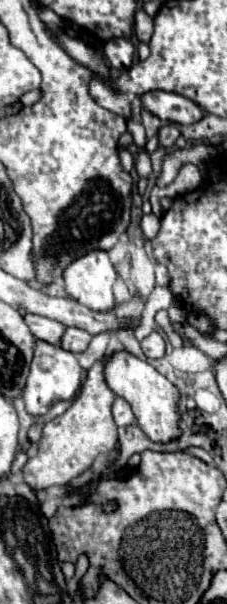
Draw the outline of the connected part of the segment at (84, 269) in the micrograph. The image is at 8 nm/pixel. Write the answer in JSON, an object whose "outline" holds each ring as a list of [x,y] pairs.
{"outline":[[[93,250],[81,256],[63,272],[63,278],[67,294],[79,304],[95,312],[109,312],[117,306],[113,294],[117,272],[107,252]]]}

